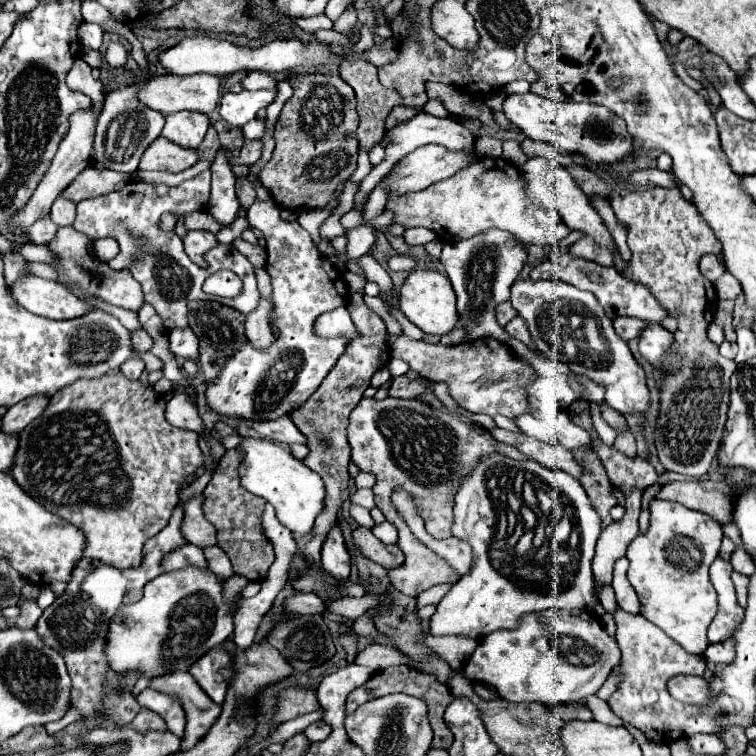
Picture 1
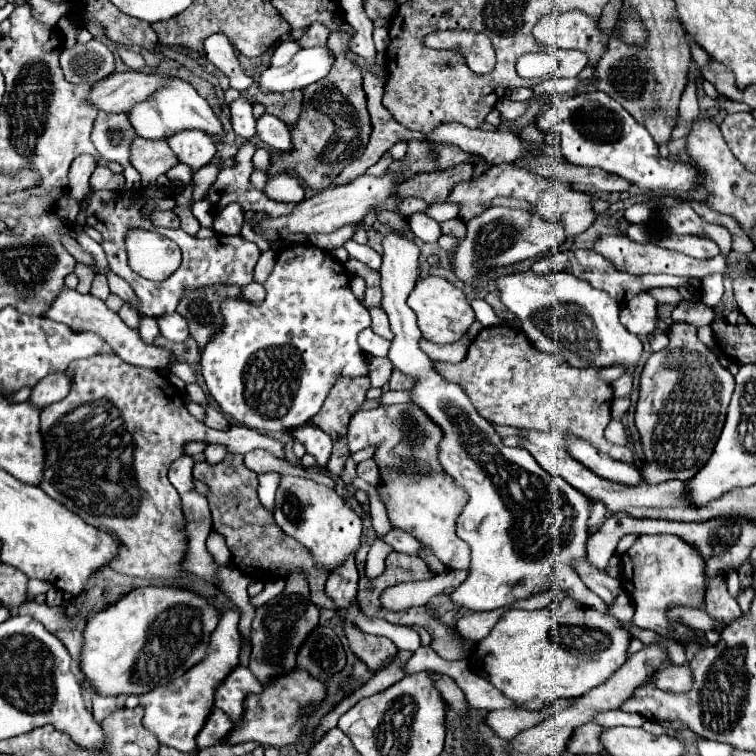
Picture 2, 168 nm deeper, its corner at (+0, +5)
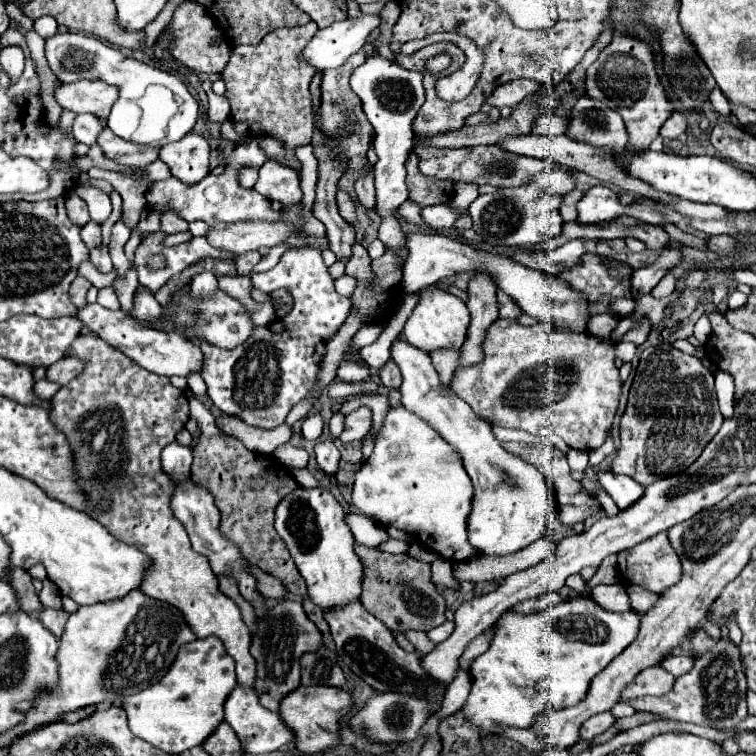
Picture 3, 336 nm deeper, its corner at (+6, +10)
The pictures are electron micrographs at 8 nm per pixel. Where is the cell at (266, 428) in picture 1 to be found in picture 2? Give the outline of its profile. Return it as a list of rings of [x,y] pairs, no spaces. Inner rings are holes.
[[[298,427],[292,431],[294,439],[298,439],[306,451],[310,455],[316,457],[318,465],[320,467],[326,467],[328,461],[330,461],[330,455],[332,455],[332,441],[328,439],[328,435],[324,431],[320,431],[318,427]]]

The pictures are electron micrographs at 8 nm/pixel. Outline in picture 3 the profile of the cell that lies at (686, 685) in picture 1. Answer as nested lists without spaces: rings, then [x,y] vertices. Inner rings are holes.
[[[650,666],[642,670],[622,692],[622,700],[638,698],[638,696],[662,696],[672,690],[676,678],[666,672],[662,666]]]

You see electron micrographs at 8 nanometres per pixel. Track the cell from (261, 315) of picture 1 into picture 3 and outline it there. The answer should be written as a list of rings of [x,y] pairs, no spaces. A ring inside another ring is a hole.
[[[248,252],[248,254],[240,254],[240,258],[236,258],[236,270],[238,276],[248,276],[252,272],[252,268],[260,262],[260,252]]]

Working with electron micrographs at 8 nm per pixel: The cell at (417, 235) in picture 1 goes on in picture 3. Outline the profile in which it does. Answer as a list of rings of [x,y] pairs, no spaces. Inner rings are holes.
[[[438,204],[438,206],[424,206],[420,210],[420,216],[422,216],[422,222],[426,226],[426,230],[432,230],[432,232],[438,232],[442,228],[452,228],[454,226],[454,220],[458,218],[456,212],[452,212],[448,206],[444,204]]]

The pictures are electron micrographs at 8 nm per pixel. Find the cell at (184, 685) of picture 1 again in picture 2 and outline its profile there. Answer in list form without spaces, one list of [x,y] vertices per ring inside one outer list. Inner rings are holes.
[[[214,709],[214,713],[210,715],[210,719],[206,721],[206,727],[198,733],[198,747],[204,749],[204,747],[212,747],[212,745],[220,745],[224,743],[226,735],[234,729],[234,723],[230,721],[230,717],[220,711],[220,709]]]

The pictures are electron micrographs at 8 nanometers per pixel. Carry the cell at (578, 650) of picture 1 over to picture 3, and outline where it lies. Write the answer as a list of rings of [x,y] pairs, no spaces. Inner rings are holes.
[[[592,598],[566,600],[546,612],[520,614],[516,610],[506,610],[500,620],[492,626],[494,636],[484,654],[480,654],[472,666],[472,690],[462,708],[466,718],[472,720],[482,732],[496,734],[502,726],[530,728],[536,716],[544,710],[560,710],[564,706],[574,706],[586,696],[590,680],[602,672],[638,634],[640,614],[630,612],[606,612]]]

